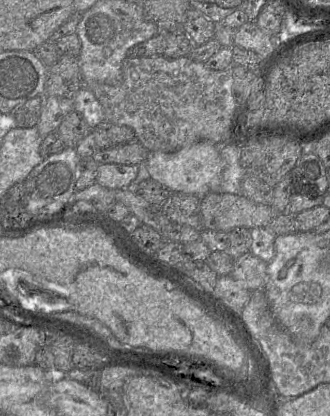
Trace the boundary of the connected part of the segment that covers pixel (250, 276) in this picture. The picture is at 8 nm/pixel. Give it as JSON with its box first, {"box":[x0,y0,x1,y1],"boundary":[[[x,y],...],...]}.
{"box":[230,252,267,292],"boundary":[[[249,252],[234,260],[230,276],[251,292],[257,289],[265,290],[267,264]]]}

